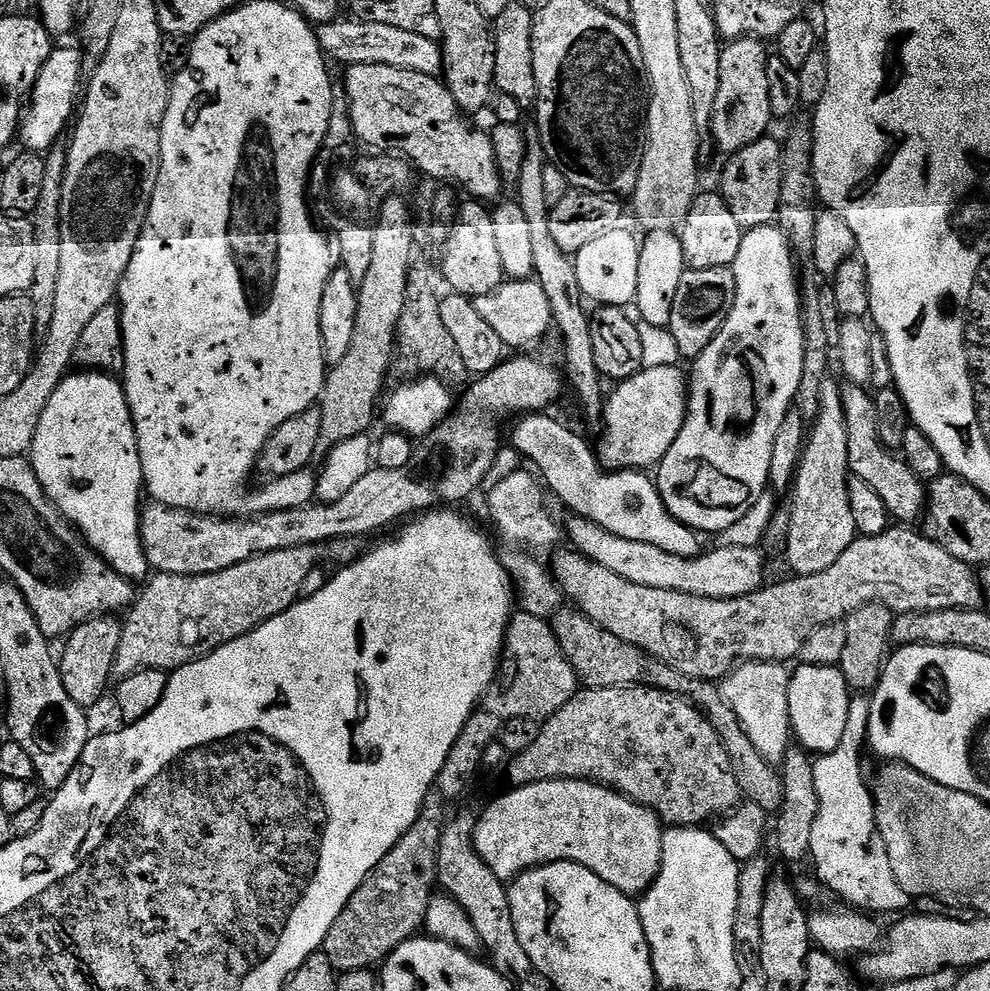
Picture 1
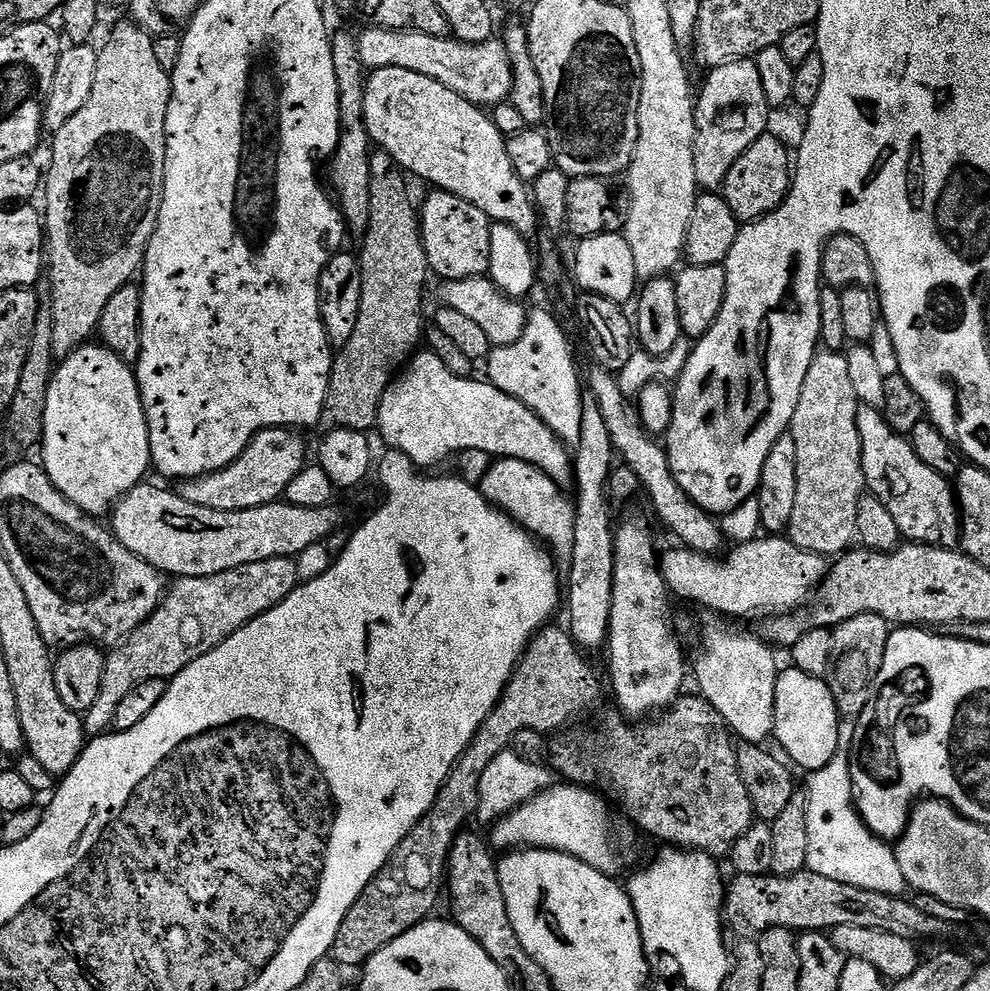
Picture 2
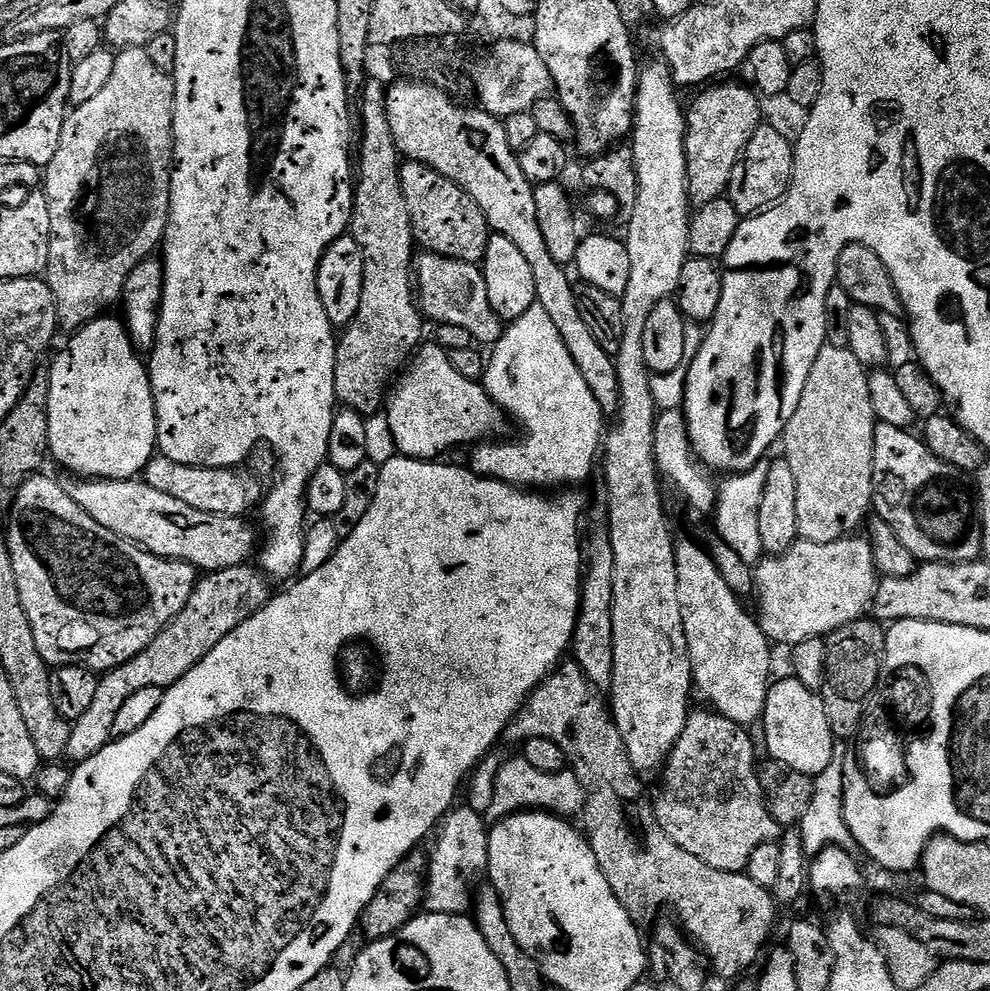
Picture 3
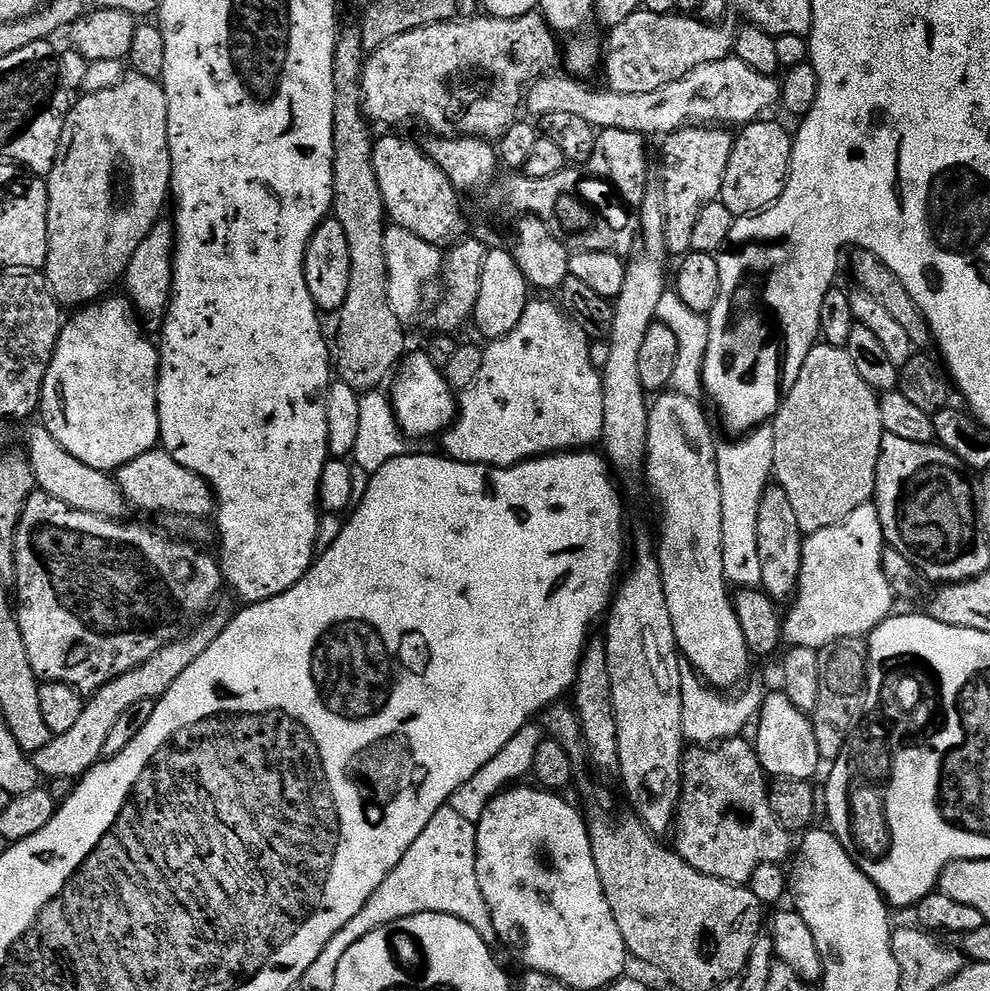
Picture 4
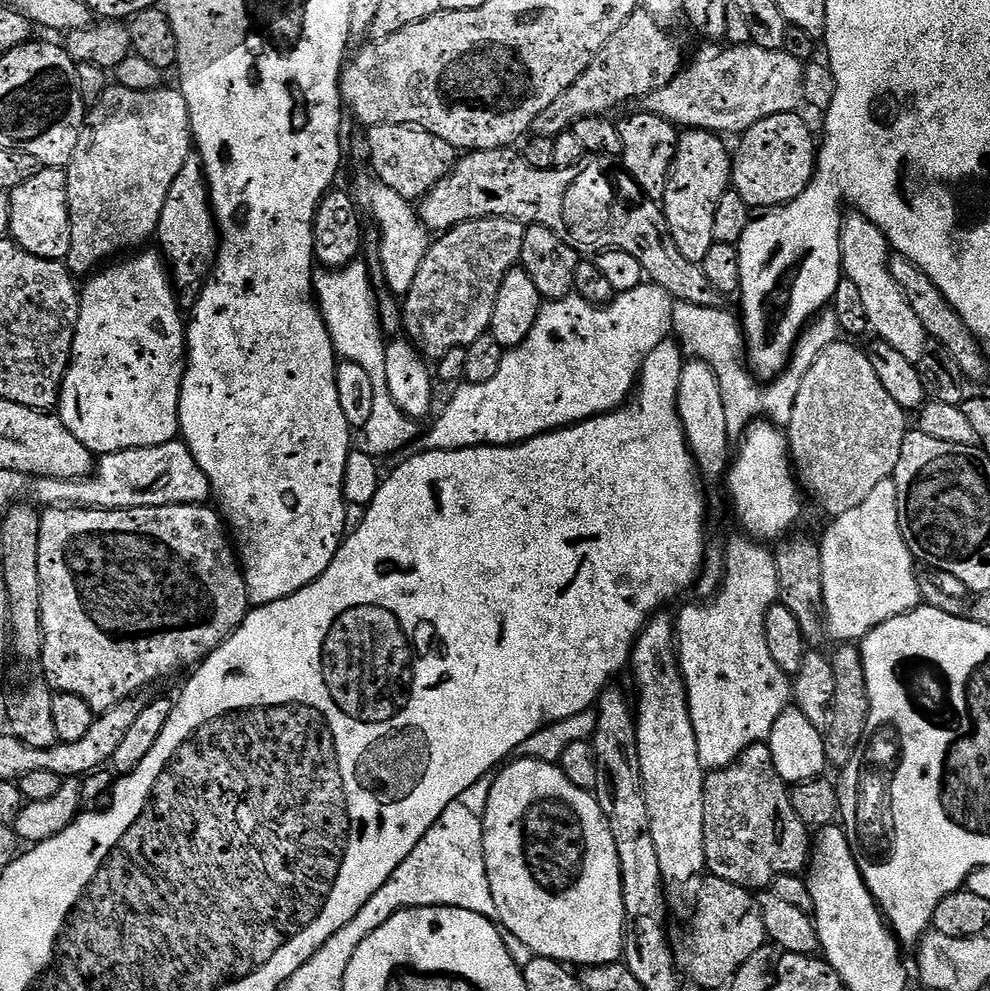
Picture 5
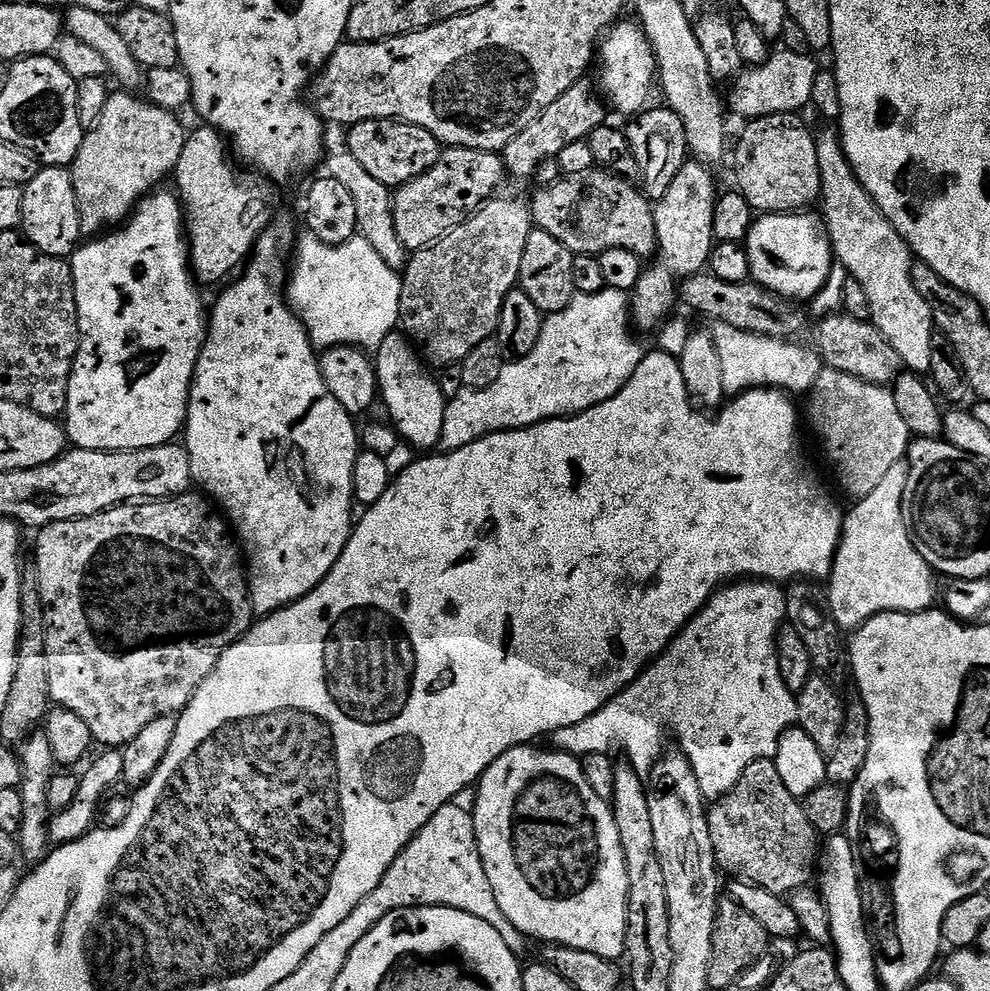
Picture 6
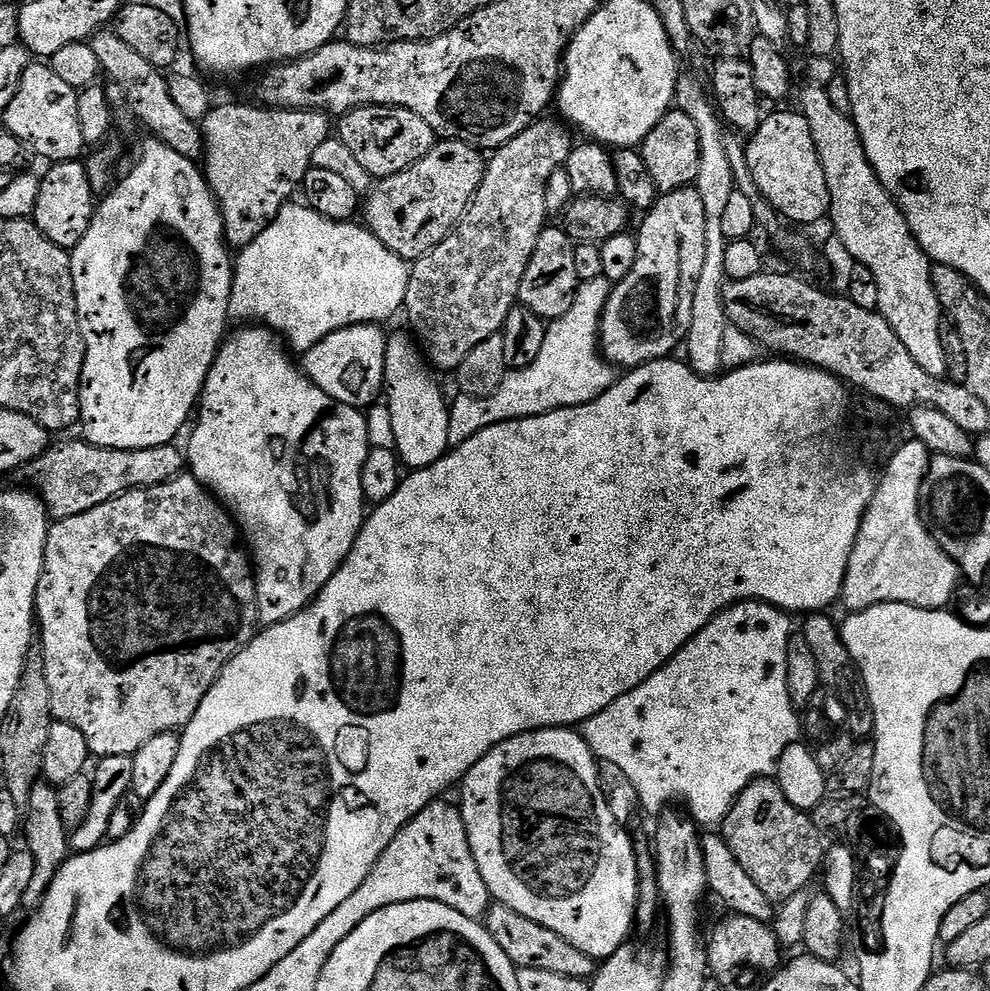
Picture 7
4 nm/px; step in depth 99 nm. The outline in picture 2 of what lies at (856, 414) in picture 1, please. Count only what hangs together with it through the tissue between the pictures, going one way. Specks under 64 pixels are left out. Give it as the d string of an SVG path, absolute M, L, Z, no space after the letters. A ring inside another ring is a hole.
M860 407L858 436L862 438L862 474L867 491L890 510L901 537L913 544L955 549L960 543L960 530L953 481L930 470L914 454L911 443L890 428L879 408Z

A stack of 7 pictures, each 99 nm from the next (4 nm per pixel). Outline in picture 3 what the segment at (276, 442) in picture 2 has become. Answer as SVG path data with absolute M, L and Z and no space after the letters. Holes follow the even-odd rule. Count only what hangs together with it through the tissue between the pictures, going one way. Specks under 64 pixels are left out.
M157 454L144 467L142 480L154 490L162 490L162 494L170 494L170 498L186 502L186 506L194 506L194 510L206 510L206 514L247 517L248 511L252 507L253 511L263 501L266 492L263 487L260 489L258 477L240 471L244 470L183 464Z

